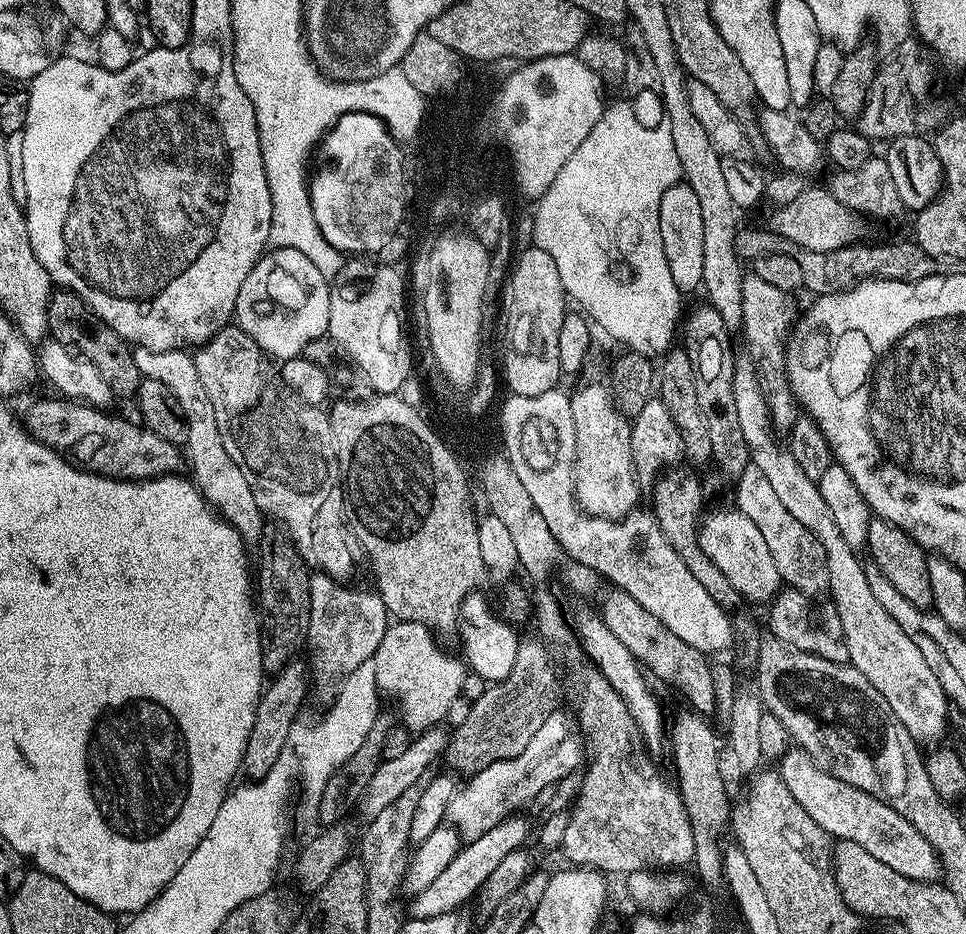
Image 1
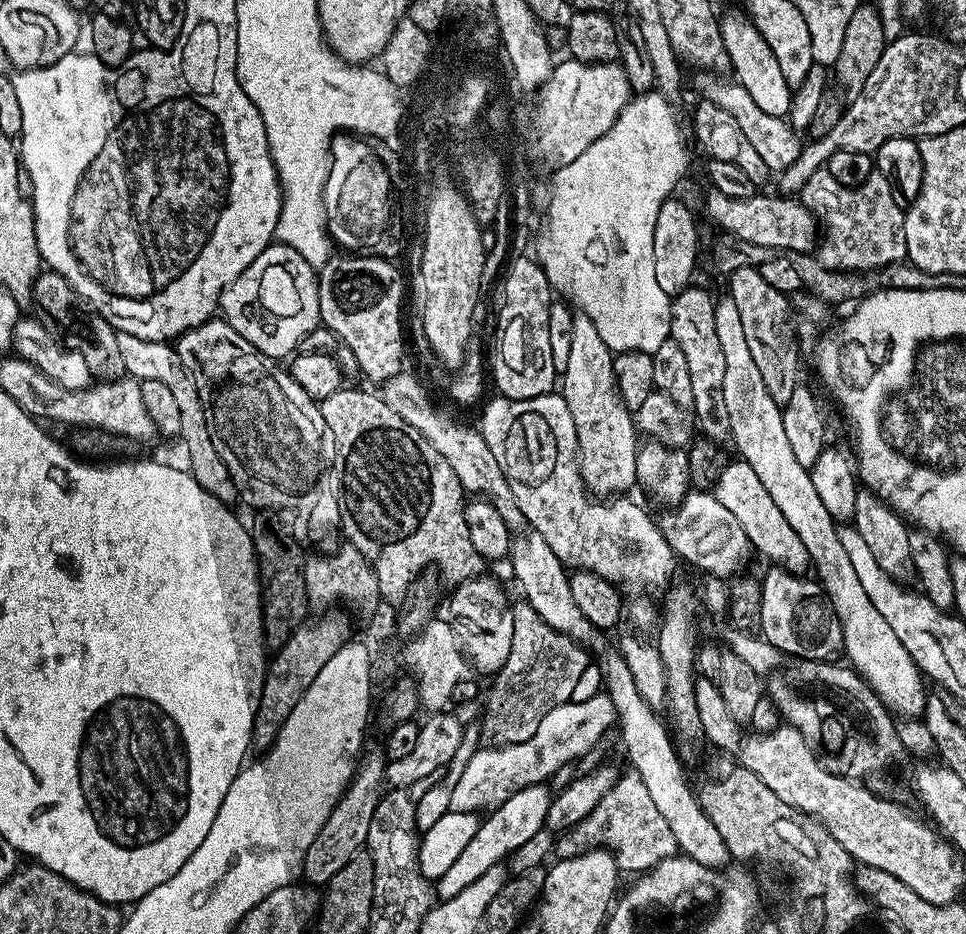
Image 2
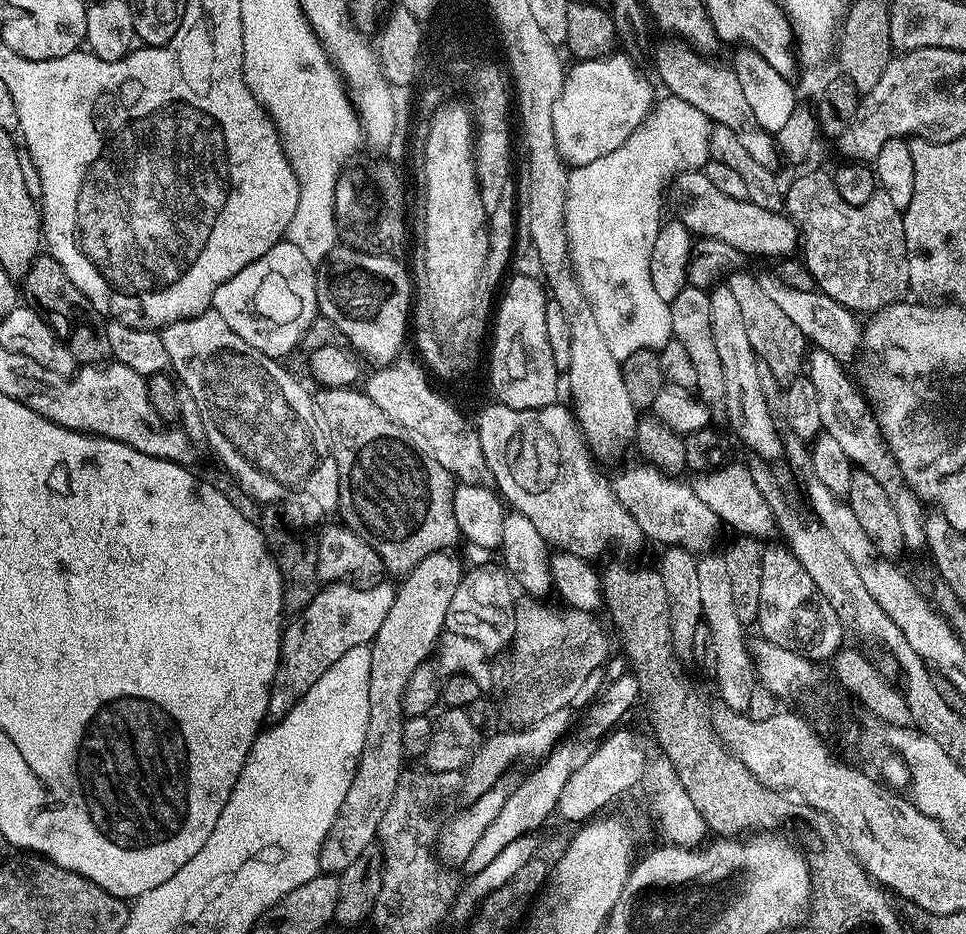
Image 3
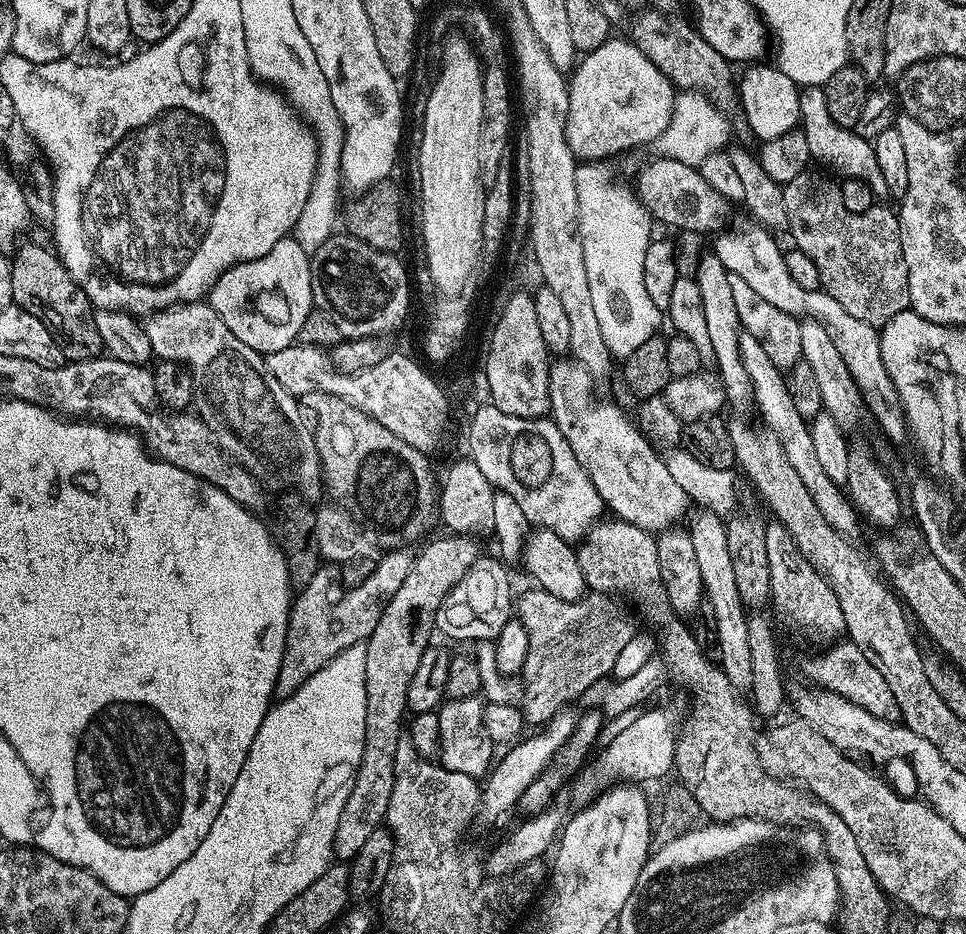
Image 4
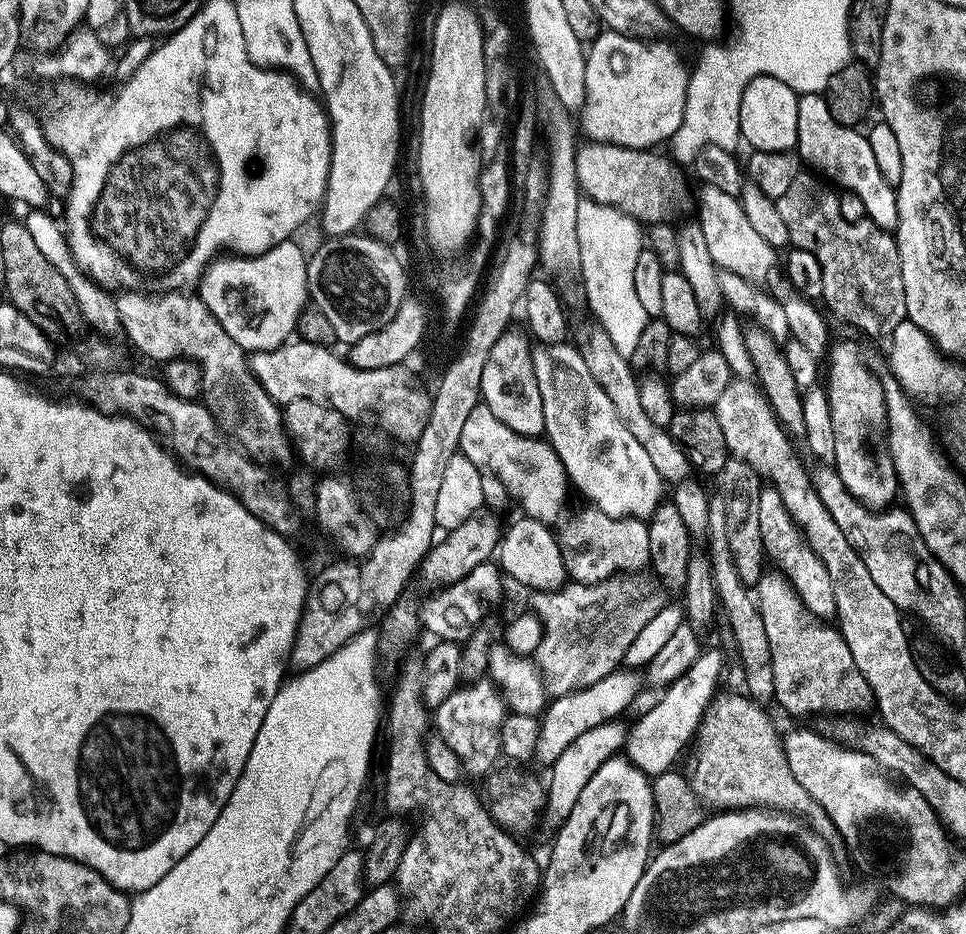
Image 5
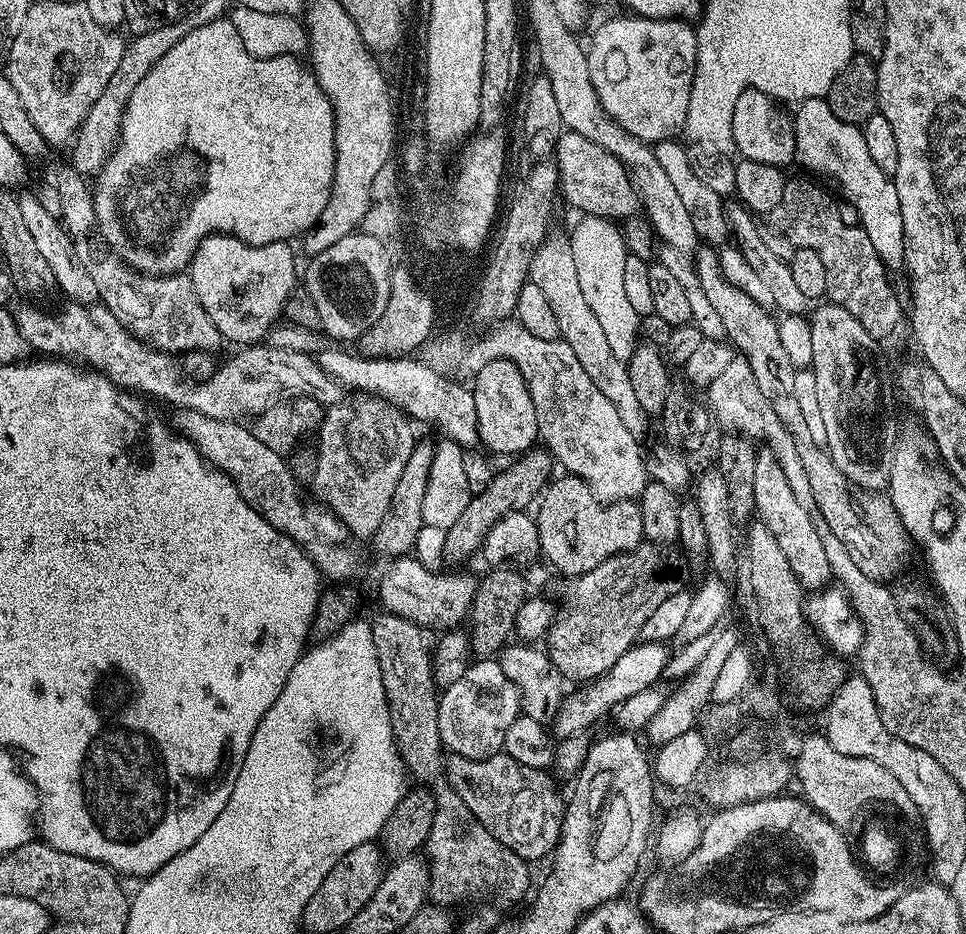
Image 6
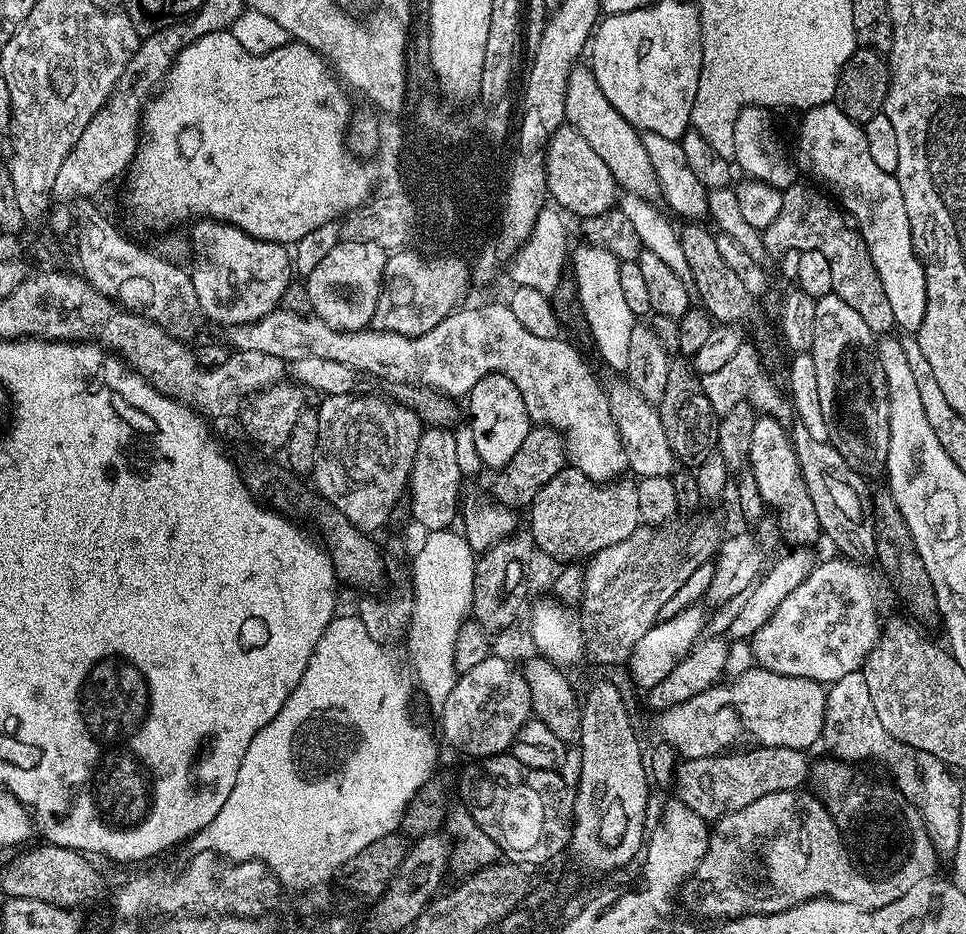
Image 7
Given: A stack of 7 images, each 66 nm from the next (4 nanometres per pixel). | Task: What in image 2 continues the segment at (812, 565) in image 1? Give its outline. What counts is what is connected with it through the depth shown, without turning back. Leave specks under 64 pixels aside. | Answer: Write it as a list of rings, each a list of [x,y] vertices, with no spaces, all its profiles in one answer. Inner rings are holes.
[[[733,459],[726,470],[722,470],[722,478],[716,484],[714,495],[718,502],[722,502],[722,506],[726,506],[726,510],[730,510],[730,514],[734,514],[734,518],[738,518],[738,524],[742,526],[742,530],[746,530],[753,549],[772,560],[768,562],[785,568],[787,572],[804,574],[809,571],[810,561],[806,546],[802,544],[793,527],[786,522],[785,515],[774,506],[770,492],[762,486],[761,479],[744,459]]]

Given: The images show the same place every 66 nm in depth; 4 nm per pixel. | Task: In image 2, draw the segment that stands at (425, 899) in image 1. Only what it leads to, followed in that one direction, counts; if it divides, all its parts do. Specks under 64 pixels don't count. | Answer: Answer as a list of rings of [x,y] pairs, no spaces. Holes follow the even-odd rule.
[[[545,783],[524,787],[516,791],[499,807],[493,809],[487,815],[488,818],[486,816],[481,821],[478,833],[474,834],[454,865],[450,866],[450,869],[446,870],[442,878],[436,882],[436,894],[440,900],[449,900],[456,896],[459,891],[466,889],[486,874],[491,866],[505,861],[538,830],[545,827],[548,810],[554,797],[547,788]]]

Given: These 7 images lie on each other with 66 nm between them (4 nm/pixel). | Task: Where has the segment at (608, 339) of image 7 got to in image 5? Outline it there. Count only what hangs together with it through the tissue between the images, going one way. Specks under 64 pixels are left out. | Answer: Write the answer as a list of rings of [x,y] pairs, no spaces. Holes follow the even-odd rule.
[[[585,199],[578,206],[578,246],[580,247],[579,279],[584,279],[582,291],[587,307],[592,307],[599,327],[614,342],[614,350],[623,356],[634,354],[650,319],[638,290],[634,288],[634,270],[646,248],[646,236],[641,221],[609,208],[597,200]]]

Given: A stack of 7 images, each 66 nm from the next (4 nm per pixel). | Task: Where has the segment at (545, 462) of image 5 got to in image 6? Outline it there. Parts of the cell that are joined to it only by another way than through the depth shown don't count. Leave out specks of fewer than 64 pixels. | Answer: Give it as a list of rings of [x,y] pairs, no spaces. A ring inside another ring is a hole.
[[[334,346],[330,352],[319,353],[320,365],[328,371],[341,385],[353,384],[358,392],[369,396],[378,396],[388,400],[413,421],[421,420],[424,424],[437,424],[444,431],[447,439],[461,446],[477,443],[476,407],[472,397],[472,388],[463,388],[460,384],[451,384],[451,379],[442,379],[431,364],[416,358],[377,358],[357,354],[355,351],[342,352],[341,347]],[[356,355],[356,356],[355,356]],[[440,380],[444,380],[440,384]],[[475,442],[475,443],[474,443]]]

